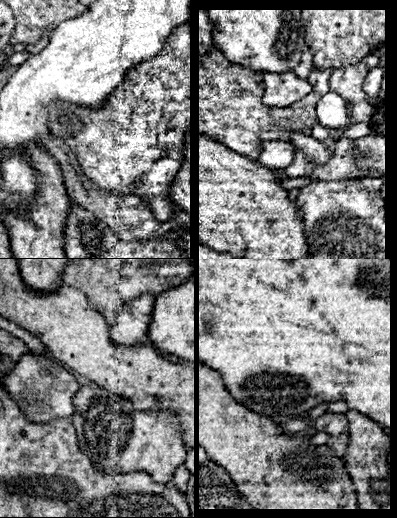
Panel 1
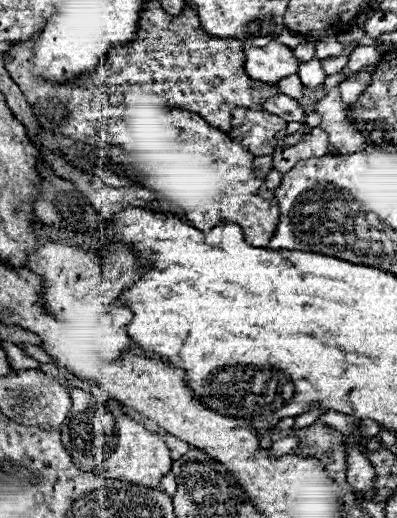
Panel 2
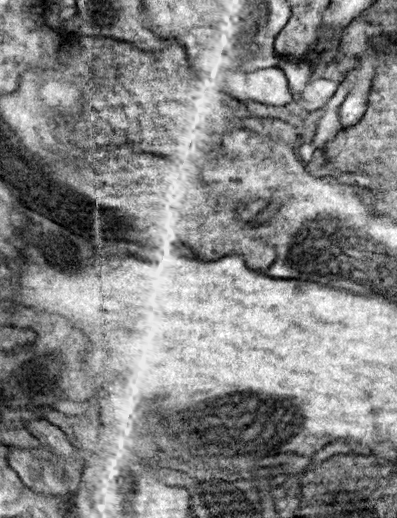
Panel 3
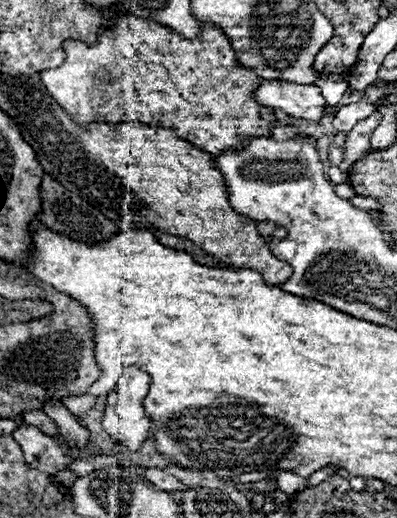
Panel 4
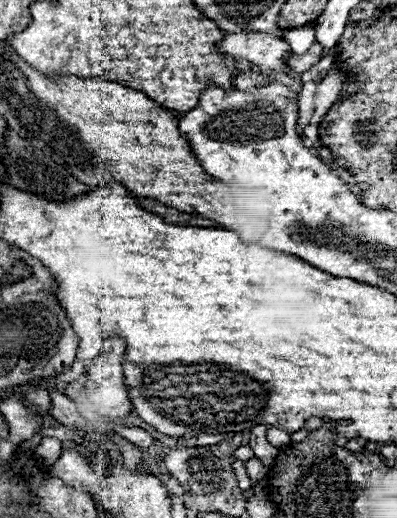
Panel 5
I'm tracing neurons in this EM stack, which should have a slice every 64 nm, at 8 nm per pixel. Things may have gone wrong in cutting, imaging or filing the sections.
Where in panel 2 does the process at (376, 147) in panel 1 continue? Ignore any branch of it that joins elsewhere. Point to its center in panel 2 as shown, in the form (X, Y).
(345, 137)

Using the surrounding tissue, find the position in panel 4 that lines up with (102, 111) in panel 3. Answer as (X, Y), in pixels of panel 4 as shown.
(143, 95)

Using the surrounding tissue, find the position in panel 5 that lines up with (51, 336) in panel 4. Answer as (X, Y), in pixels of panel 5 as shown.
(31, 302)

